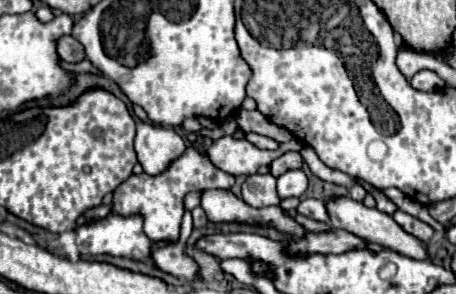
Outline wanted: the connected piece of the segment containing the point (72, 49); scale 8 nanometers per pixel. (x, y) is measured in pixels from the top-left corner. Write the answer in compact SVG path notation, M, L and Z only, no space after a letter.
M61 36L57 40L57 52L59 56L69 62L69 64L75 64L75 62L81 62L85 58L85 52L83 52L83 46L73 38L73 36Z

